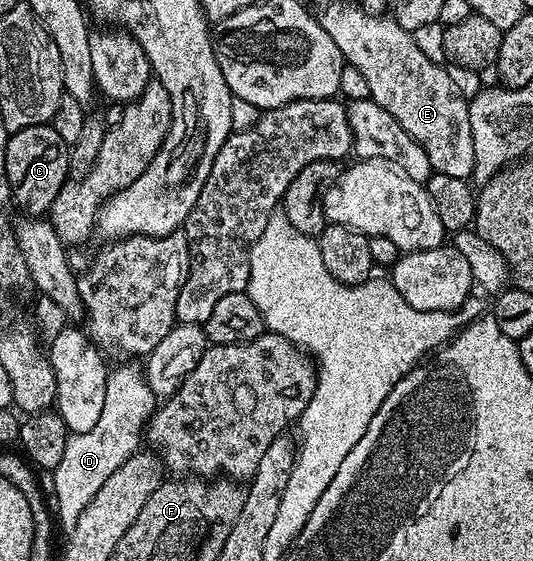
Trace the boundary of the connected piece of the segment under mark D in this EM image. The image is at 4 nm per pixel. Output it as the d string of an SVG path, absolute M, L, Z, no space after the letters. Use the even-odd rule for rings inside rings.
M130 367L114 368L107 374L103 412L95 428L66 438L63 460L54 468L51 477L54 487L54 511L59 526L69 531L87 508L88 501L99 492L112 473L139 450L146 424L156 410L156 396L145 378ZM139 441L139 443L138 443Z

